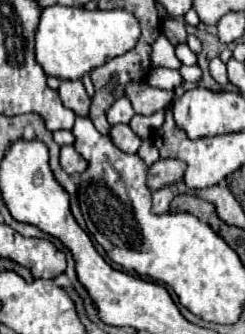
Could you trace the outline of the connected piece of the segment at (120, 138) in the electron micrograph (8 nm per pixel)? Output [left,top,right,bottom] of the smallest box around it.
[111,125,141,153]

